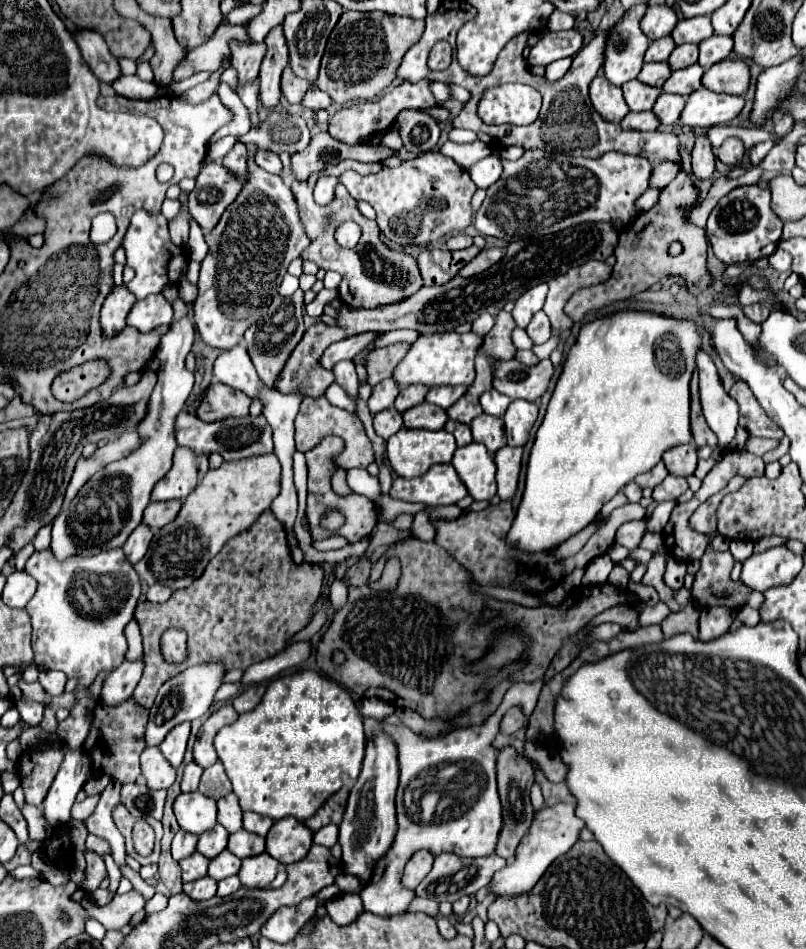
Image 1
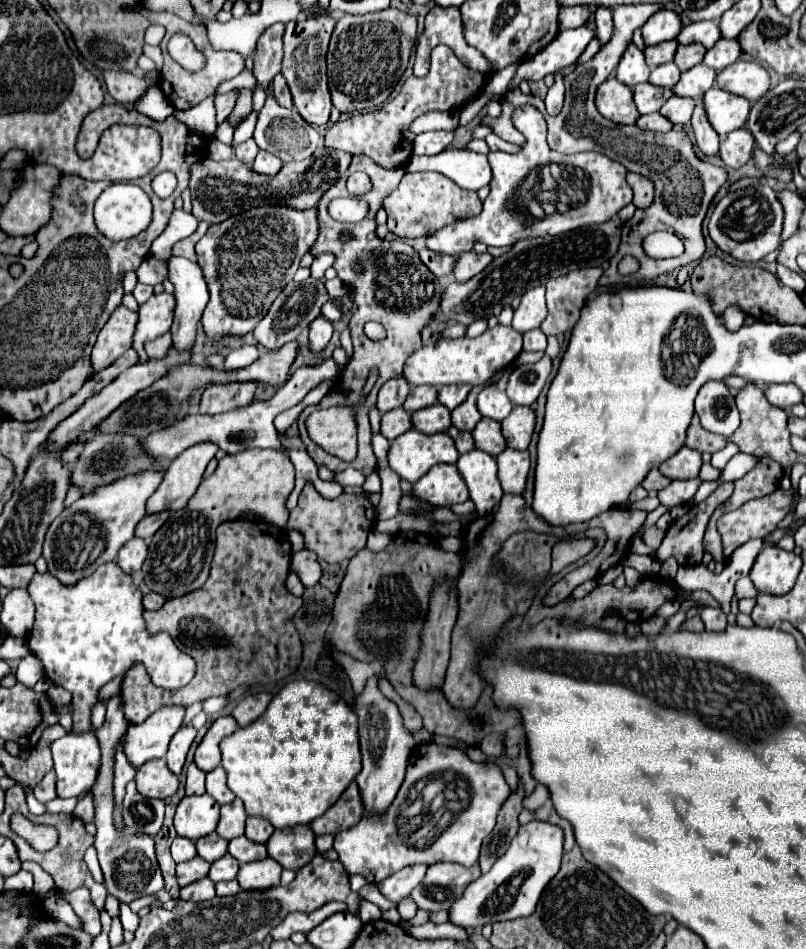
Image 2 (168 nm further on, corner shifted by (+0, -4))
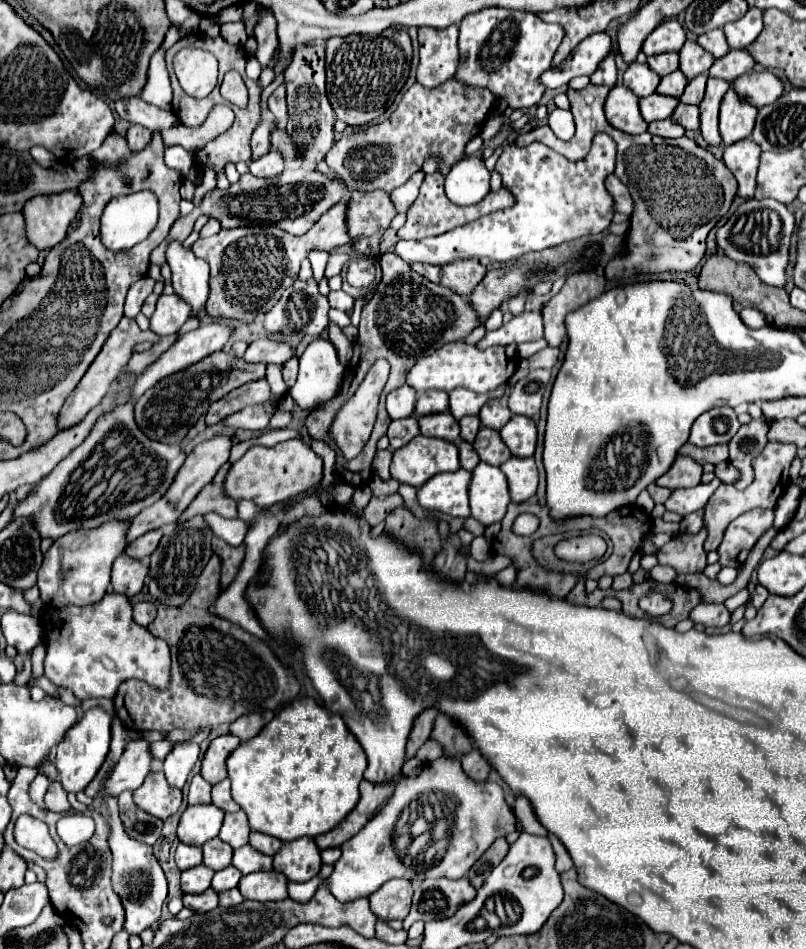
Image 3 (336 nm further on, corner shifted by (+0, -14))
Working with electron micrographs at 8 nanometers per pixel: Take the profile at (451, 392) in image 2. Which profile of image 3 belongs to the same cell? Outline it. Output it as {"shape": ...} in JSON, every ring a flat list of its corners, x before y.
{"shape":[[504,382,500,388,492,390,492,394,478,394,478,392,472,392,472,390,466,390,466,388,456,388,450,392,450,412,456,420,460,420,462,416,468,416,468,414,478,414,480,408,492,400,492,398,500,398,506,394,506,386,508,382]]}

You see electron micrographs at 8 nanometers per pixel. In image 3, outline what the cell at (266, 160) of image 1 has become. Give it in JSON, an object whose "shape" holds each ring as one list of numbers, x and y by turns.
{"shape":[[270,150,268,154,264,154,264,156,260,156,260,158,250,162,250,172,254,176,268,178,268,176,280,174,282,170,284,170,284,158,280,156,278,150]]}

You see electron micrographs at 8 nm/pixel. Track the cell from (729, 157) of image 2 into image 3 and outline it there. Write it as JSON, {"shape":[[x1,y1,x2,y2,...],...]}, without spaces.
{"shape":[[750,138,734,142,724,150,724,162,738,180,738,196,744,200,754,198,760,152,762,152,760,146]]}

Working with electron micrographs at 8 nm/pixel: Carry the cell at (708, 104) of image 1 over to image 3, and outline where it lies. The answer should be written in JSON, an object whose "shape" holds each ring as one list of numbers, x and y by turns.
{"shape":[[730,88,720,106,720,134,722,142,730,146,732,142,744,140,752,134,758,110,744,98,740,98,734,88]]}

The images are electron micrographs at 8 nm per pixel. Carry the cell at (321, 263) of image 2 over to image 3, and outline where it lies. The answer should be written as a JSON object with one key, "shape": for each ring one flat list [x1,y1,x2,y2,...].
{"shape":[[332,254,330,260,328,260,328,266,326,266,326,278,332,278,334,274,340,274,342,272,342,266,350,260,350,254]]}

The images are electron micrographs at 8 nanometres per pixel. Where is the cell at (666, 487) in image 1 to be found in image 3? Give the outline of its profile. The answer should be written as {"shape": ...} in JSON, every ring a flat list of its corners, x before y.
{"shape":[[714,478,708,484,698,484,694,488,686,488,686,490,674,490,664,506,670,512,678,512,680,516,686,516,690,512,702,510,718,486,720,486,720,480]]}

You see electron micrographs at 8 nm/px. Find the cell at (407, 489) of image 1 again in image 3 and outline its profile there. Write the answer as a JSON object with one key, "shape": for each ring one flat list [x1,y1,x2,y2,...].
{"shape":[[456,470,450,474,436,474,424,486,418,488,418,502,424,510,442,512,454,518,468,518,468,484,470,472]]}

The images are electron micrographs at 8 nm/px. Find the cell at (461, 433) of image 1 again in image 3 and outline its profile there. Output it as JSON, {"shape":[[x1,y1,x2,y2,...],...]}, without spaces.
{"shape":[[464,440,458,442,458,448,460,448,460,464,462,464,462,468,472,472,478,466,478,462,480,462,476,450,472,448,470,442,464,442]]}

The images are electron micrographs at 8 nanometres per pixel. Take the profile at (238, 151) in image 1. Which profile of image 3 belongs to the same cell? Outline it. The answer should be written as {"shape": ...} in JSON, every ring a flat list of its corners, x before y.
{"shape":[[262,120,258,126,256,126,256,130,254,130,254,134,252,134,252,156,256,158,256,156,262,156,264,152,268,152,270,148,272,148,272,144,270,144,270,136,272,136,272,132,274,132,274,128,276,128,276,124,272,122,272,120]]}

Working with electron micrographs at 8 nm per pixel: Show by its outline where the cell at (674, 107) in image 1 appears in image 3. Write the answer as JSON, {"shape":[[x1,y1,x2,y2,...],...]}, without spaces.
{"shape":[[680,102,672,114,672,120,680,122,686,130,698,130,700,128,700,110,698,110,698,106]]}

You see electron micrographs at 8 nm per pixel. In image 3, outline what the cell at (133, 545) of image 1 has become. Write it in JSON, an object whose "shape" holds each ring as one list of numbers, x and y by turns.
{"shape":[[120,554,112,564,112,590,116,594,132,598,142,590,146,576,148,576,148,566,144,562]]}

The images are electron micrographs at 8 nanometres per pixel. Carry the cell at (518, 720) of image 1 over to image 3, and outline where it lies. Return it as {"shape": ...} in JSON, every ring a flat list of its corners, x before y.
{"shape":[[472,750,468,756,464,756,462,770,466,772,466,776,470,780,476,780,476,782,484,782,488,778,488,774,490,774,490,766,486,764,486,760,476,750]]}

